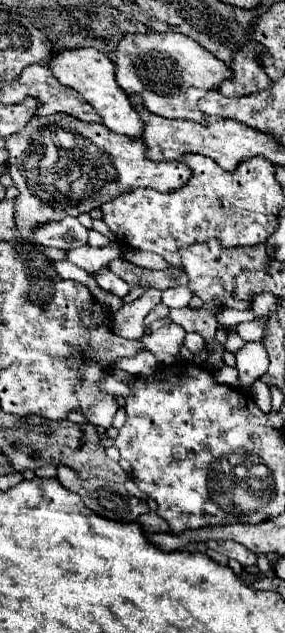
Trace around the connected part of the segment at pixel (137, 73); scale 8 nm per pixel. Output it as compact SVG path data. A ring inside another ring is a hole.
M177 32L125 34L115 48L115 74L119 86L127 94L137 92L143 96L143 104L149 112L163 118L185 118L201 124L205 124L205 120L197 102L207 90L215 90L219 88L217 84L231 78L231 70L225 62L217 60L195 40Z

